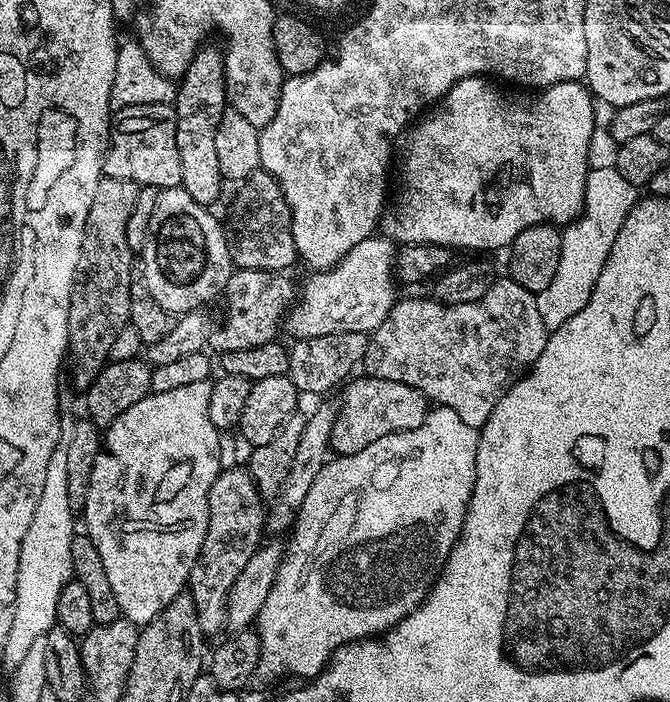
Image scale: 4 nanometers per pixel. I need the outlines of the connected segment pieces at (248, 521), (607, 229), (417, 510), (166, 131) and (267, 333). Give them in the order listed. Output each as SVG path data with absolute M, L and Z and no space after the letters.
M225 467L214 478L208 495L208 529L202 542L202 550L188 575L187 587L194 598L194 610L198 610L198 622L205 637L219 637L228 623L228 595L238 582L238 574L250 562L262 543L266 532L266 504L252 481L247 467Z
M616 167L610 170L588 169L584 209L571 224L563 229L562 259L558 261L558 271L554 273L554 279L551 280L550 286L546 286L546 290L535 293L538 314L542 314L542 322L549 330L562 326L562 322L574 318L574 314L578 314L578 310L582 310L582 306L586 306L586 302L590 302L594 282L598 282L598 274L602 274L602 270L606 266L606 258L618 238L618 232L622 230L626 214L636 205L637 199L637 188L630 182L626 182L626 178L622 178L622 174L618 174Z
M436 406L429 411L422 426L405 432L391 432L389 436L378 438L378 442L370 442L370 446L366 446L366 450L358 450L358 454L336 456L329 459L326 466L322 466L322 471L310 485L310 491L306 493L306 502L297 515L294 525L296 537L292 540L292 548L290 544L284 559L280 561L274 586L270 594L266 594L266 602L262 602L262 610L256 615L254 631L260 635L260 665L255 678L257 685L272 684L276 676L305 676L304 678L317 676L342 646L354 644L357 640L375 638L390 631L428 597L428 591L436 583L436 578L456 545L456 539L460 537L460 531L464 525L466 510L474 490L476 451L479 441L479 431L466 426L466 422L462 422L462 418L454 414L454 410Z
M143 104L119 109L108 133L103 175L126 178L145 188L179 188L182 184L179 148L175 137L176 109L172 104Z
M236 268L222 293L224 321L210 332L211 347L223 354L230 350L250 350L250 346L273 343L282 332L282 325L293 304L298 300L297 285L287 280L284 272L267 272Z

